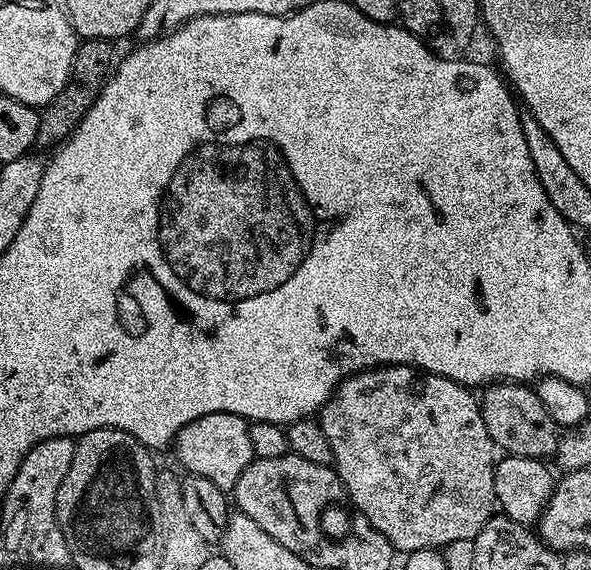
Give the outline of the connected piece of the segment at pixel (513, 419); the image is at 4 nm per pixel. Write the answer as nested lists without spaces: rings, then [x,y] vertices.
[[[495,382],[481,391],[480,405],[488,436],[492,436],[499,451],[539,460],[550,460],[557,455],[560,427],[552,420],[548,408],[540,404],[537,389],[516,382]]]

